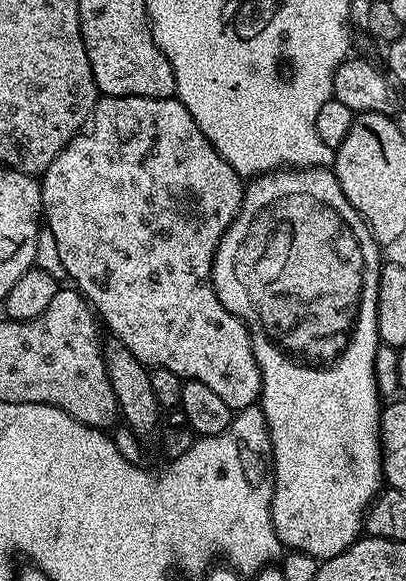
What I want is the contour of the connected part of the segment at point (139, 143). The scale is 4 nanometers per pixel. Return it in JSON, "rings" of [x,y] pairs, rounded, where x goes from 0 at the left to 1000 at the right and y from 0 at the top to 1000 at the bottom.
{"rings":[[[261,165],[246,167],[244,174],[234,177],[234,188],[219,205],[219,215],[209,227],[197,227],[177,238],[172,248],[140,269],[140,275],[131,275],[131,282],[101,303],[101,318],[96,329],[101,330],[101,344],[106,346],[103,373],[111,377],[113,394],[131,399],[131,413],[140,413],[140,434],[150,439],[150,454],[160,454],[160,468],[172,484],[185,484],[185,492],[207,506],[209,511],[224,518],[224,527],[239,539],[254,546],[254,554],[266,561],[271,580],[298,585],[298,592],[308,592],[308,599],[318,599],[318,606],[328,606],[328,613],[337,613],[337,620],[347,628],[365,633],[406,633],[416,640],[426,640],[436,649],[463,657],[493,657],[517,668],[522,675],[534,675],[534,682],[544,682],[544,688],[554,688],[554,695],[564,695],[571,709],[586,709],[631,697],[638,690],[638,676],[648,663],[643,661],[643,640],[633,633],[633,620],[623,613],[623,599],[618,597],[618,580],[608,570],[608,561],[584,544],[574,544],[574,537],[564,537],[554,530],[554,523],[544,523],[544,516],[530,501],[530,491],[520,485],[520,463],[525,461],[525,448],[530,435],[539,425],[544,406],[559,398],[559,389],[567,386],[589,363],[589,353],[599,343],[599,329],[603,325],[601,308],[591,306],[589,298],[581,296],[564,284],[554,274],[534,262],[534,255],[525,255],[525,248],[515,248],[515,241],[495,227],[495,220],[485,220],[485,213],[475,207],[475,200],[466,200],[466,193],[456,186],[456,179],[441,176],[438,167],[424,165],[419,169],[350,169],[347,165],[308,165],[305,169],[266,169]]]}

